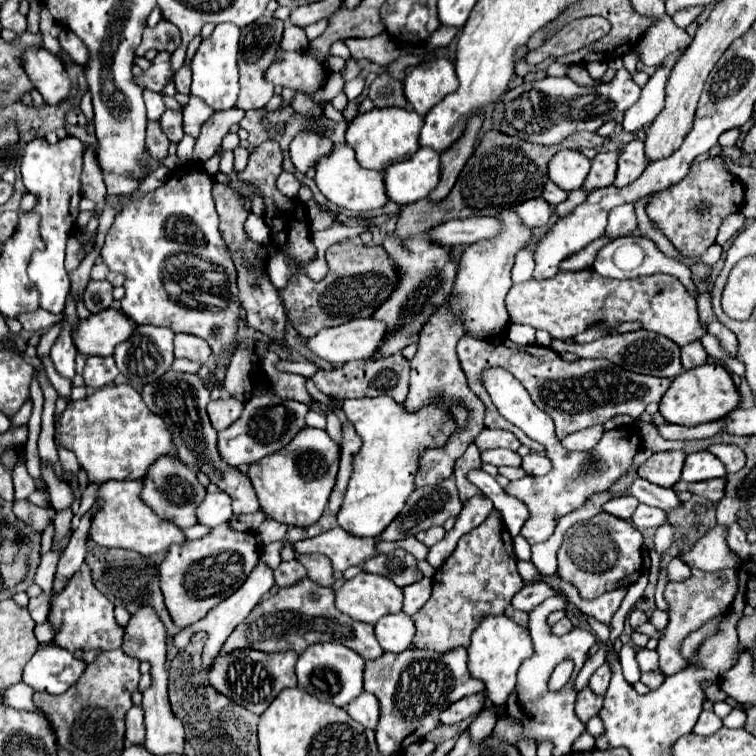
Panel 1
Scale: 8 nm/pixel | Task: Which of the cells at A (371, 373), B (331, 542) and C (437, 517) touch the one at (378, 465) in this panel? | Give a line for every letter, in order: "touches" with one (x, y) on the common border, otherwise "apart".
A: touches (372, 397)
B: touches (355, 535)
C: touches (398, 513)

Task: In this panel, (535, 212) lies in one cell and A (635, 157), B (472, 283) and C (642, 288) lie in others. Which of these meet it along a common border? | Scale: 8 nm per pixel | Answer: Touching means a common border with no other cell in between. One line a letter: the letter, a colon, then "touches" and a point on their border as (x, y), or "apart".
A: apart
B: touches (522, 219)
C: apart

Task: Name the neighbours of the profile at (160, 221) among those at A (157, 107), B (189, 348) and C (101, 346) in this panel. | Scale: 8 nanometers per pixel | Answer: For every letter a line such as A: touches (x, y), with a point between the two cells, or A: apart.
A: apart
B: touches (199, 337)
C: touches (129, 317)

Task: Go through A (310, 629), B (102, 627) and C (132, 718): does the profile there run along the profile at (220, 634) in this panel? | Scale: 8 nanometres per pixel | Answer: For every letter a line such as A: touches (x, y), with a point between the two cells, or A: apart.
A: touches (241, 622)
B: apart
C: apart

